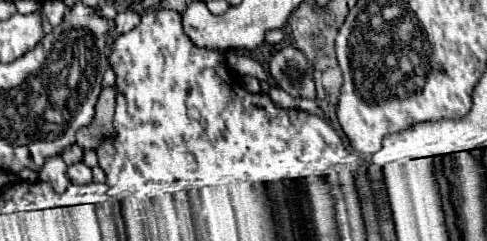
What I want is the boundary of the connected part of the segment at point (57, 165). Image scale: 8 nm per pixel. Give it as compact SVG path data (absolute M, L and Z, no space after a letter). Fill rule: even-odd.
M60 156L46 158L44 166L38 172L38 180L48 182L56 192L64 192L66 186L70 184L70 178L66 174L66 162Z

